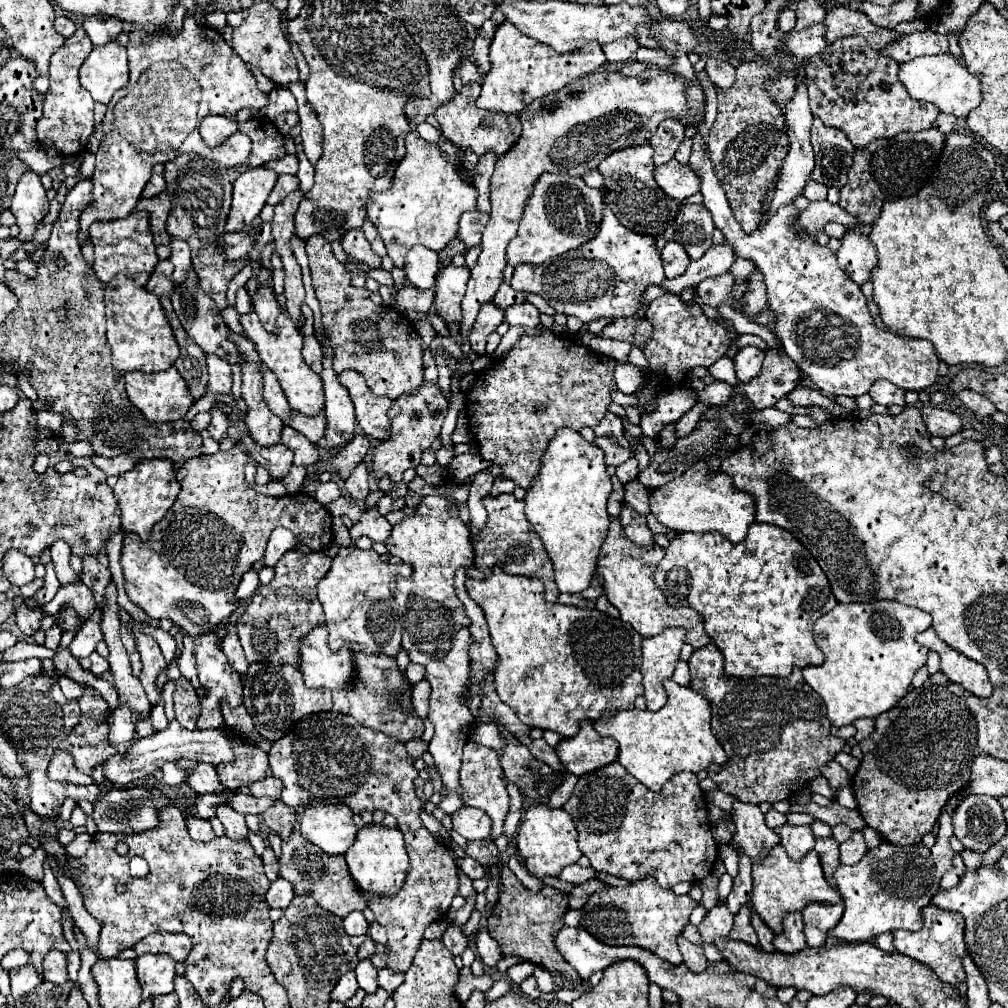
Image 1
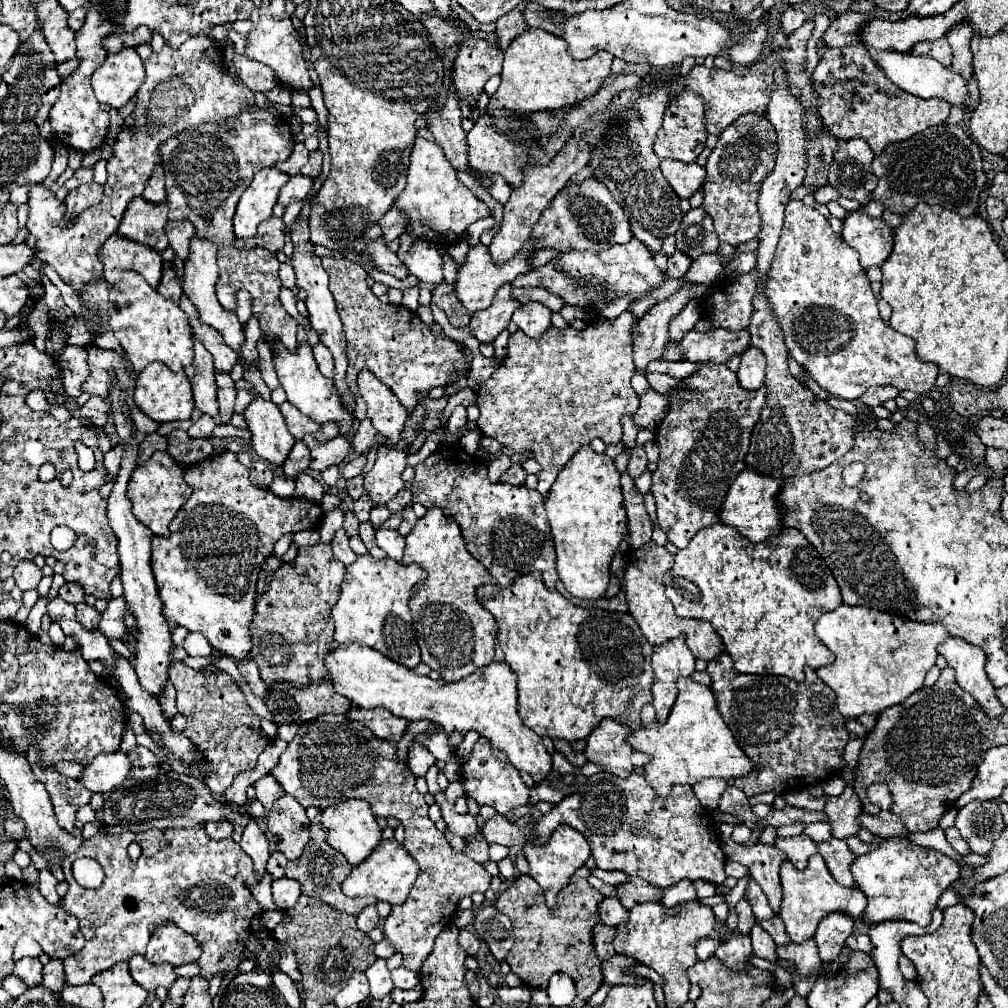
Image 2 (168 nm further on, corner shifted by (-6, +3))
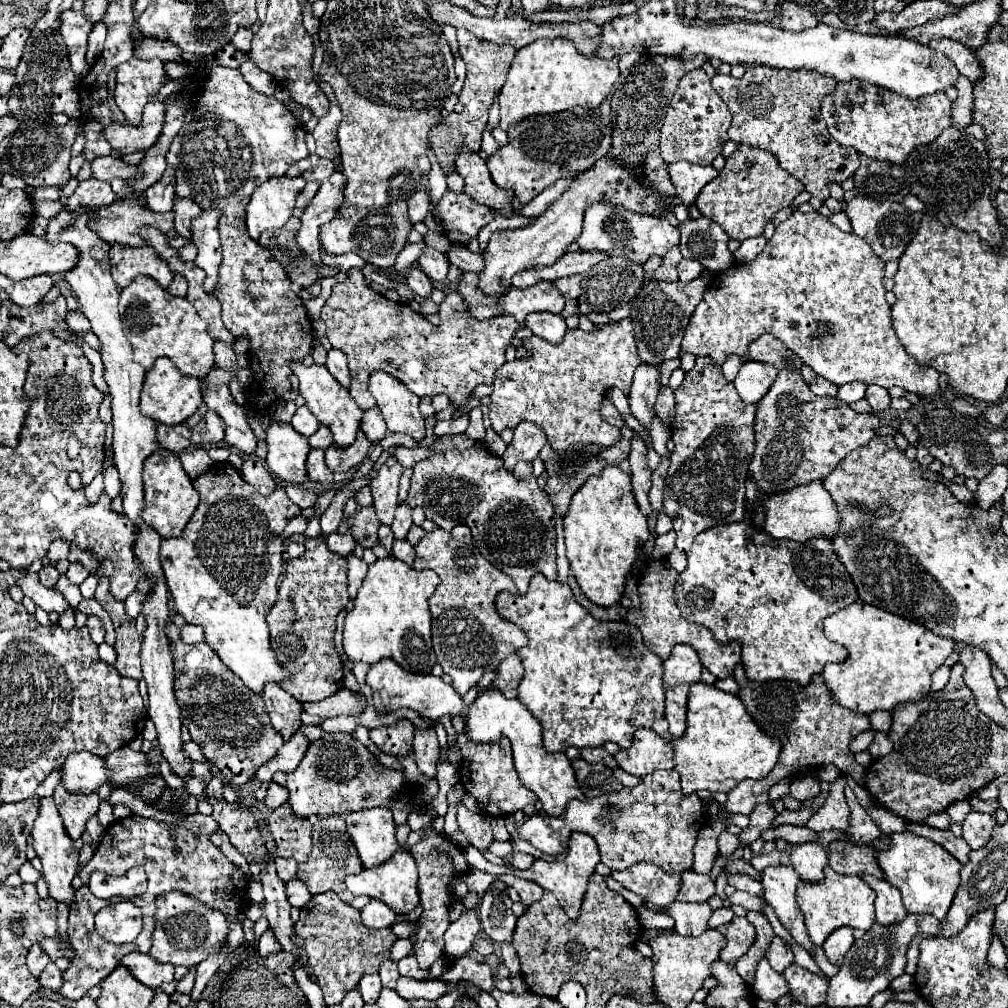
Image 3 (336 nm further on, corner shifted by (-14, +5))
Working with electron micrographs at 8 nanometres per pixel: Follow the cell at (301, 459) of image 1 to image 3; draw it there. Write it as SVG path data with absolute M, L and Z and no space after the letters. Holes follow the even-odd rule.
M358 431L356 441L350 447L334 447L330 445L324 453L326 453L326 465L330 471L348 471L356 465L360 465L370 449L370 441L366 439L366 435L362 431Z

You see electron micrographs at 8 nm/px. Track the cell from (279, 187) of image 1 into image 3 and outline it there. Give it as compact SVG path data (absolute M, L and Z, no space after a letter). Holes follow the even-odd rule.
M312 181L312 183L306 183L306 187L298 193L298 197L296 197L296 207L298 209L306 209L308 205L310 205L310 201L312 201L312 197L316 195L316 191L318 191L318 187L320 187L320 183L318 181Z

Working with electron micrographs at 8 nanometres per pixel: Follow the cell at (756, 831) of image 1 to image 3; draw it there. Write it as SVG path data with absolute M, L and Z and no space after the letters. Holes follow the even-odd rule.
M770 865L762 871L764 899L774 907L780 923L788 929L788 933L806 949L814 951L814 943L810 941L804 925L804 915L796 903L796 885L800 877L790 865Z

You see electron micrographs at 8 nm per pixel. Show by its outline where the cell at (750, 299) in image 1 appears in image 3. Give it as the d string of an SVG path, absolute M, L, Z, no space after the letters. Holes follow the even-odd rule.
M784 367L780 369L776 381L772 383L770 391L758 401L758 411L756 411L756 451L750 461L750 473L752 479L762 485L762 491L788 491L790 487L810 483L814 479L824 479L834 471L840 459L844 455L852 453L854 449L866 445L880 429L880 419L876 413L856 413L840 401L838 397L818 397L814 395L808 385L804 383L802 375L798 369Z

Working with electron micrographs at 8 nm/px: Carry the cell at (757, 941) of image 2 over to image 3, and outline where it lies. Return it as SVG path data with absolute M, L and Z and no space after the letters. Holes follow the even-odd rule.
M780 937L772 939L772 943L766 951L766 959L774 967L774 971L778 971L778 973L782 973L784 967L788 967L790 963L794 963L794 955L792 955L790 945Z

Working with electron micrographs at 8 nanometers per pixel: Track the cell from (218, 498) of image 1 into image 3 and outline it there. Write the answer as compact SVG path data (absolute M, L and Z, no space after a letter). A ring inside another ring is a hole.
M214 463L206 473L202 473L200 477L194 479L194 489L200 493L200 505L198 509L194 511L192 519L188 521L188 525L184 527L182 535L180 537L174 537L174 539L162 539L162 545L160 545L160 563L162 563L162 569L164 569L164 575L166 575L166 585L170 589L170 595L174 599L174 605L176 605L176 613L182 615L186 619L186 623L194 623L194 625L202 625L204 627L204 635L206 635L206 643L218 653L218 657L226 663L226 667L230 671L234 671L246 687L250 687L254 693L260 693L264 683L266 681L276 681L280 683L284 677L286 677L286 671L278 665L276 661L276 655L274 651L270 649L270 635L268 635L268 625L266 625L266 611L268 607L272 607L272 603L276 601L278 597L278 589L276 589L276 583L278 583L278 577L280 577L280 571L282 571L282 533L284 533L284 527L288 525L288 519L292 517L298 517L302 515L302 509L292 503L286 495L284 489L274 489L270 495L260 495L258 491L254 491L254 487L250 487L250 483L246 483L240 475L240 471L236 467L232 467L230 463Z

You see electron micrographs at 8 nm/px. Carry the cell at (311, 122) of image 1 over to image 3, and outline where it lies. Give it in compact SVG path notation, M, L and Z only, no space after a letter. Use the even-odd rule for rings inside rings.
M320 159L314 169L308 169L302 173L306 181L324 181L334 173L334 163L330 159Z

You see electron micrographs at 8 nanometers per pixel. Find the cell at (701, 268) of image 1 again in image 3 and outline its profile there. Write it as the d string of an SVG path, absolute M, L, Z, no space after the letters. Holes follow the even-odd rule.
M642 363L634 373L632 393L628 395L628 401L632 415L644 425L644 429L648 429L652 421L652 407L660 387L658 381L660 381L660 367L656 365Z

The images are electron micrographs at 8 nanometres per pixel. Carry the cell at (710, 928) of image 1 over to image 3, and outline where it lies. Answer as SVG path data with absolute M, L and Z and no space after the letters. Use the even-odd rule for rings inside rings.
M762 957L756 965L756 975L754 975L754 985L752 991L758 999L764 1001L776 1001L778 997L788 993L788 983L782 973L774 971L766 957Z

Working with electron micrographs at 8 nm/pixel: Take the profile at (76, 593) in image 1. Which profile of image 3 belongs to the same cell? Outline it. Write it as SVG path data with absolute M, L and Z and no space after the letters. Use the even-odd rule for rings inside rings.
M88 615L86 627L88 627L88 631L90 631L90 635L92 635L92 641L94 641L96 645L104 643L104 625L102 625L102 621L100 621L98 617Z

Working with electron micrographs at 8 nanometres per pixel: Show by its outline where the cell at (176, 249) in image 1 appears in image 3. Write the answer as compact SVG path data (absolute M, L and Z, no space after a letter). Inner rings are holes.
M176 199L174 201L174 213L176 213L176 233L184 239L190 239L190 223L194 217L200 215L200 207L194 201L186 199Z

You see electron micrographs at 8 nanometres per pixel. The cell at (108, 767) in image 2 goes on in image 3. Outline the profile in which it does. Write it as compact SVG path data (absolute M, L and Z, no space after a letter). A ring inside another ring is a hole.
M88 751L68 755L62 769L64 769L64 775L62 775L64 787L68 787L68 791L74 791L74 793L88 795L98 791L98 787L110 783L108 781L110 769L106 767L106 759Z

